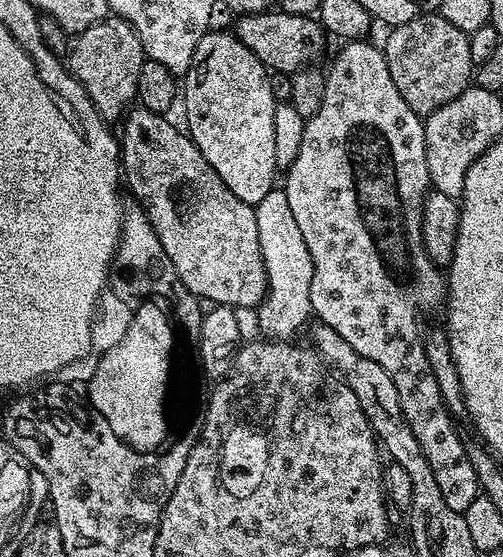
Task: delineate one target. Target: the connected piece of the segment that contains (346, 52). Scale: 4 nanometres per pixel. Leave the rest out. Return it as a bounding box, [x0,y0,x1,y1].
[285,41,481,512]

